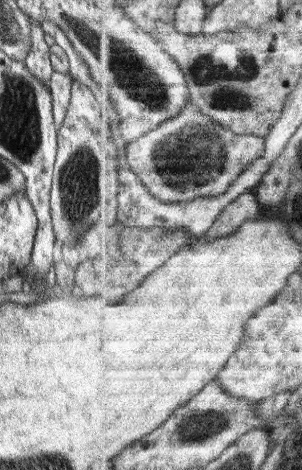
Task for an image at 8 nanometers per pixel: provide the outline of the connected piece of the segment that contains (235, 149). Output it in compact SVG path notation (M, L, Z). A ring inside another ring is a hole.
M191 101L181 113L147 135L131 142L128 157L133 171L151 187L151 193L165 203L217 197L232 190L240 175L266 154L267 138L237 134Z

